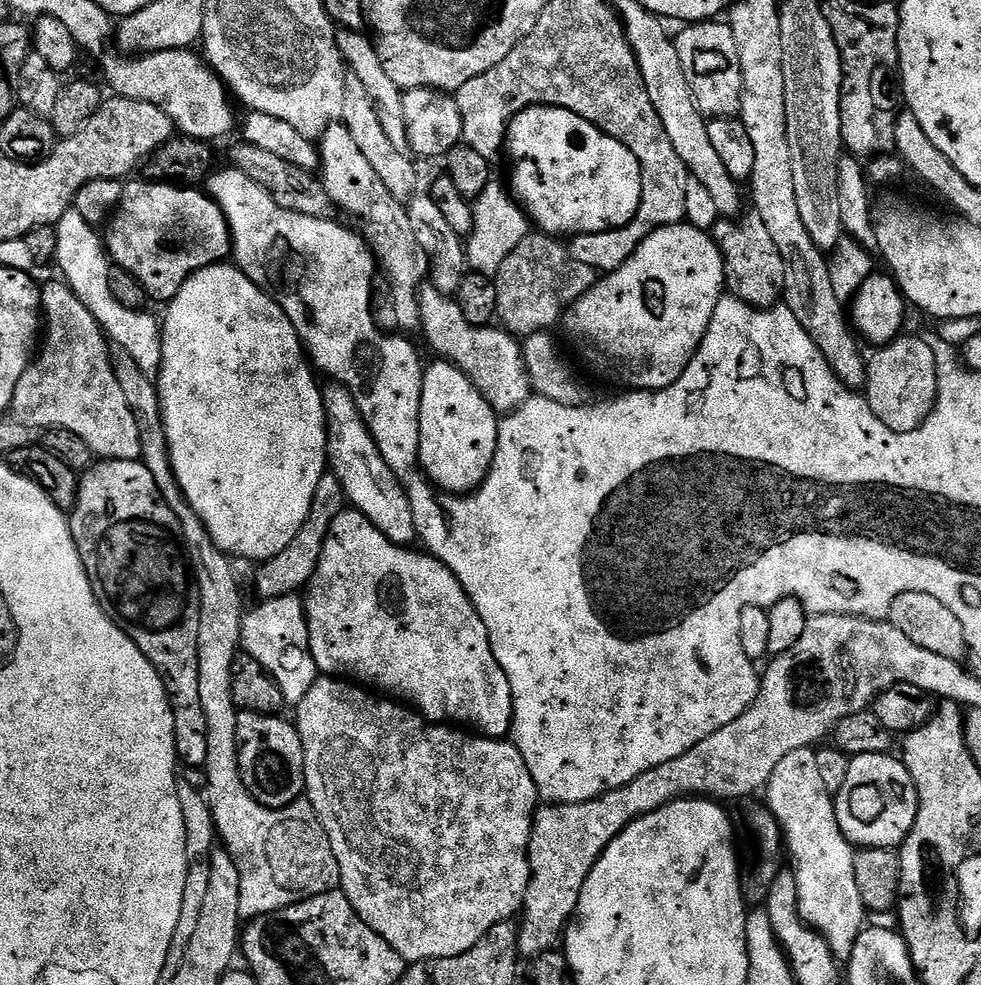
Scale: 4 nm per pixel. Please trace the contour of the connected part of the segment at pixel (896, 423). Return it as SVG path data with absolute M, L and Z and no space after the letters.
M901 334L890 343L877 347L868 360L868 377L862 395L870 410L895 432L918 430L936 408L938 398L938 362L927 339Z

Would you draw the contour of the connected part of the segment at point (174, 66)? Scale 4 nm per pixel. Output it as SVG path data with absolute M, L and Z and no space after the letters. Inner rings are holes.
M175 48L169 52L145 52L140 55L115 54L105 62L104 76L115 95L158 106L158 110L172 119L177 133L212 142L215 136L226 135L235 124L237 127L238 116L236 120L232 113L233 101L224 81L194 53Z

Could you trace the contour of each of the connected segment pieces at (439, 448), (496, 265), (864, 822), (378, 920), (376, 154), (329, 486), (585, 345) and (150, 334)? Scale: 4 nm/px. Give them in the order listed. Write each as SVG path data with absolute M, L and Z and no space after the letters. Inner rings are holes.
M433 359L428 369L425 367L424 381L418 384L418 411L420 414L420 467L425 476L441 492L453 494L471 494L479 488L480 483L488 476L500 446L500 420L498 413L478 394L474 382L458 370L448 360Z
M493 182L478 194L478 198L471 201L474 230L466 238L468 266L473 272L480 272L483 276L495 277L496 271L514 254L514 249L522 238L530 234L530 221L527 212L514 199L513 193L499 182Z
M862 754L850 759L850 775L842 785L842 790L835 793L836 817L842 834L854 846L860 848L891 848L903 844L912 833L916 817L916 787L906 770L903 759L889 754Z
M325 675L317 678L310 686L310 690L306 690L306 698L302 698L295 712L294 723L300 732L304 747L306 799L330 838L334 858L338 858L339 887L350 898L362 922L366 922L370 930L386 938L386 942L390 942L390 946L394 946L394 950L402 954L405 961L419 962L455 956L458 951L456 940L462 939L463 936L479 938L492 929L494 923L492 904L523 905L524 895L532 877L532 867L528 857L528 847L532 841L532 822L542 801L534 778L530 778L526 758L522 758L522 754L511 739L469 734L456 726L433 724L431 720L425 720L411 707L395 699L373 694L367 687L357 686L347 679Z
M351 74L345 75L344 85L346 95L342 102L341 119L346 130L350 130L350 138L354 138L358 150L362 150L362 155L370 161L370 166L374 166L374 171L378 174L378 178L382 178L386 190L390 190L390 194L394 194L394 198L398 198L401 202L411 200L417 195L419 188L416 187L420 184L420 176L416 173L417 161L409 154L400 153L391 144L390 138L386 138L382 122L378 122L378 110L370 94L366 94L366 86L362 86L362 82L358 82L358 78Z
M326 474L318 482L318 490L314 490L314 502L310 506L310 514L306 522L302 522L302 530L298 530L298 538L282 550L274 558L263 561L256 572L256 592L260 595L261 601L277 600L283 596L296 596L300 591L307 589L308 584L312 581L314 570L322 558L322 550L326 538L330 534L330 526L338 514L345 511L346 497L344 487L338 478L331 474Z
M690 223L671 224L651 232L621 268L601 275L594 287L569 306L562 329L577 354L602 379L613 380L624 390L658 392L678 382L686 366L690 366L725 288L724 256L715 239Z
M70 210L65 216L54 225L58 246L56 247L55 267L60 267L63 283L71 288L72 293L94 314L105 336L119 351L130 354L134 358L134 363L142 370L142 374L156 378L160 375L162 366L162 324L159 319L151 316L151 311L135 312L126 310L114 294L110 294L110 278L108 269L110 267L110 257L106 251L105 241L102 239L93 225L82 218L74 210Z

